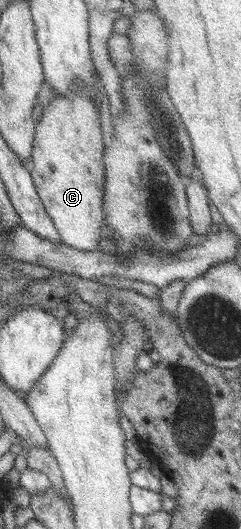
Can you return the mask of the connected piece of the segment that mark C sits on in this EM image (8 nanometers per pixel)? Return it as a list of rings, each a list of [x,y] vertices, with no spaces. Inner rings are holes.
[[[71,89],[65,96],[57,95],[42,108],[41,118],[35,122],[30,152],[30,178],[42,208],[49,216],[59,241],[81,252],[97,251],[99,229],[104,226],[102,216],[103,145],[97,107],[93,97],[81,89]]]

